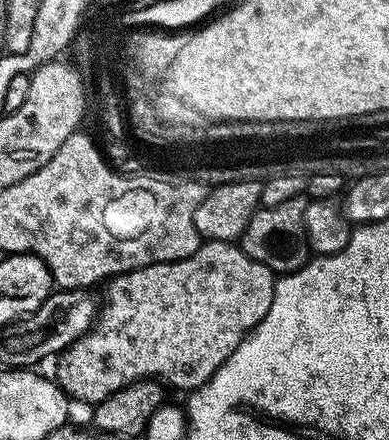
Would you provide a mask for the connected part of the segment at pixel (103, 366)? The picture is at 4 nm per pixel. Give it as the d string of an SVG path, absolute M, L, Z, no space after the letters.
M213 241L203 242L192 257L171 263L153 263L115 275L109 280L106 303L104 299L90 332L66 348L57 360L56 382L71 400L78 402L79 399L89 405L100 404L112 393L139 381L157 381L167 388L179 387L183 393L195 391L232 357L236 345L240 345L264 313L268 313L275 282L275 272L248 257L241 246Z

